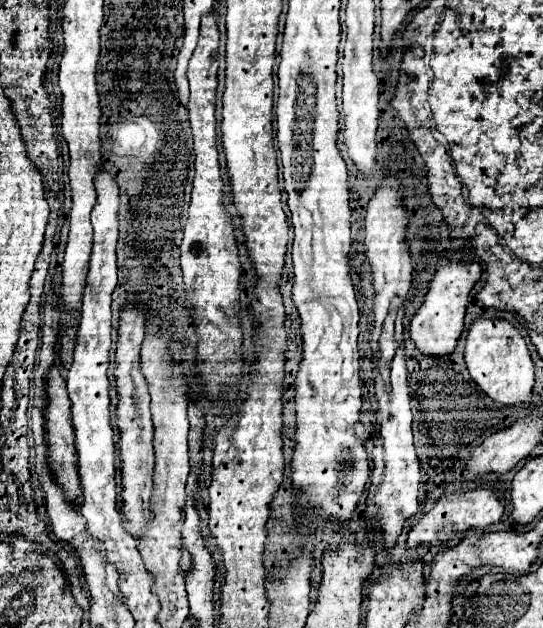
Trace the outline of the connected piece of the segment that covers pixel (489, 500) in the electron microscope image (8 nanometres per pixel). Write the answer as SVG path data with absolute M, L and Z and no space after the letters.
M483 487L477 491L467 491L461 495L443 495L433 511L429 511L427 515L423 515L421 519L417 519L417 525L409 531L409 539L407 539L407 547L421 547L421 545L441 545L449 541L449 533L453 531L467 531L467 529L487 529L493 523L499 523L503 515L503 505L497 499L497 495Z

